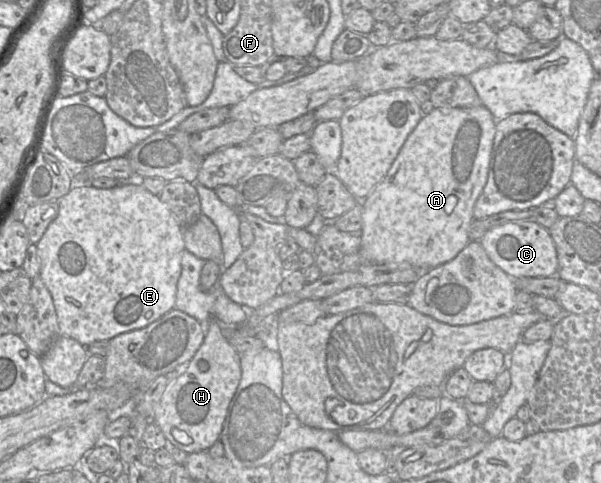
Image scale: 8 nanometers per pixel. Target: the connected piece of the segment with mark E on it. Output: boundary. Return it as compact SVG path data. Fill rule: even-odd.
M128 179L109 189L95 188L90 184L75 184L58 201L58 205L57 217L49 224L36 247L40 261L39 277L52 296L61 336L72 338L88 347L94 342L110 341L121 333L144 328L175 308L177 283L181 275L182 254L185 250L184 228L160 197L142 185L142 179Z

